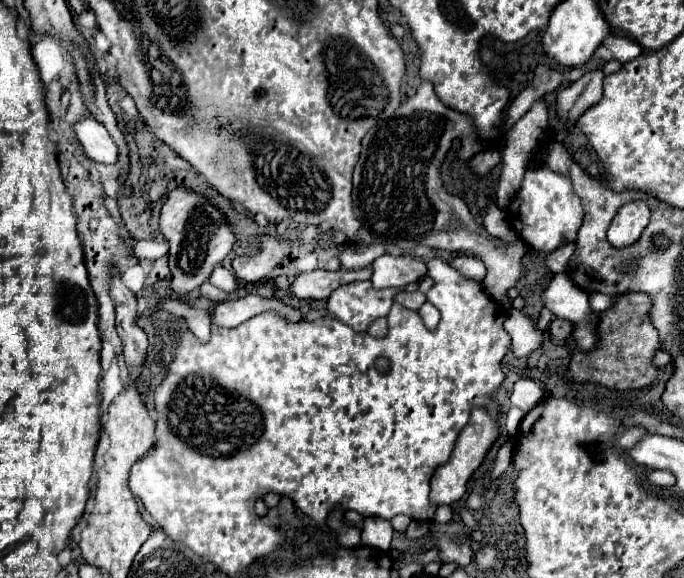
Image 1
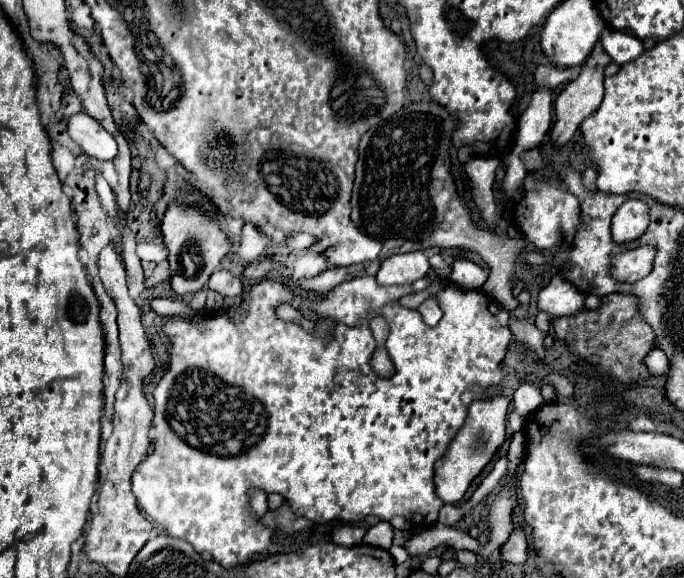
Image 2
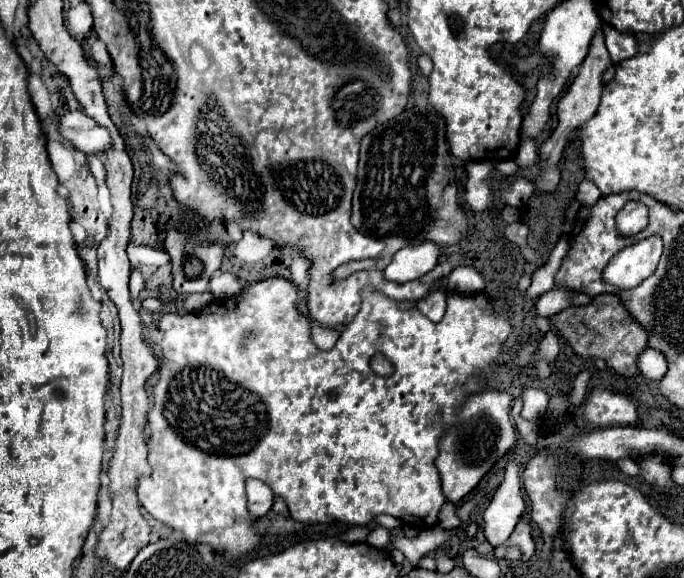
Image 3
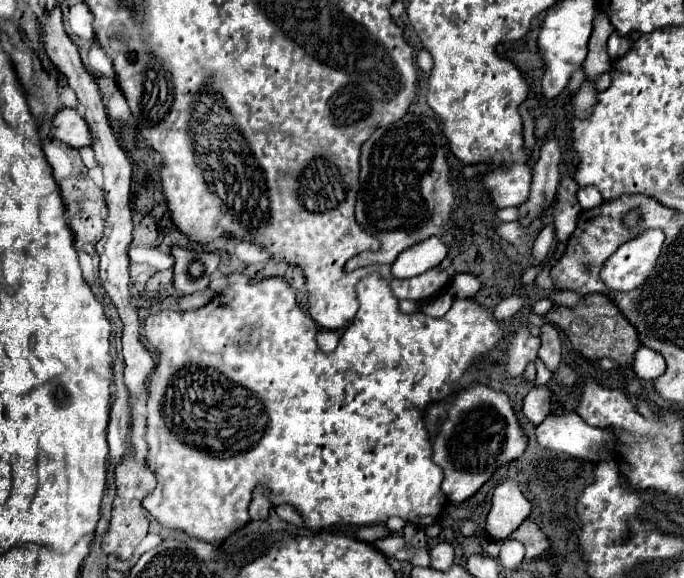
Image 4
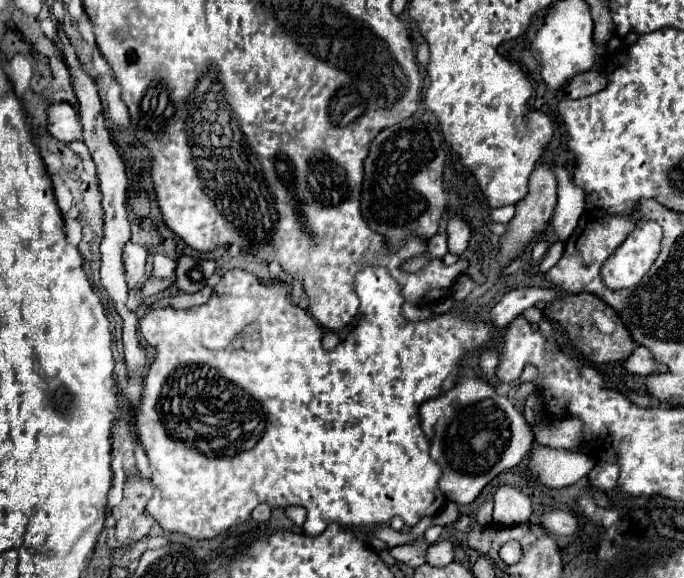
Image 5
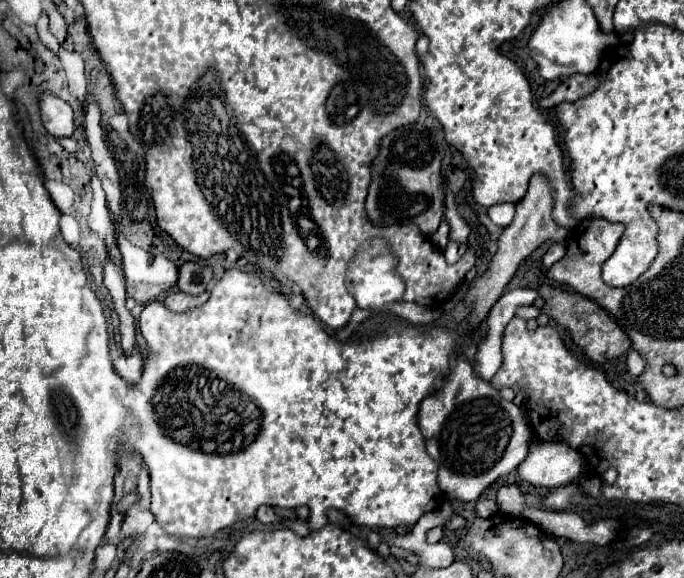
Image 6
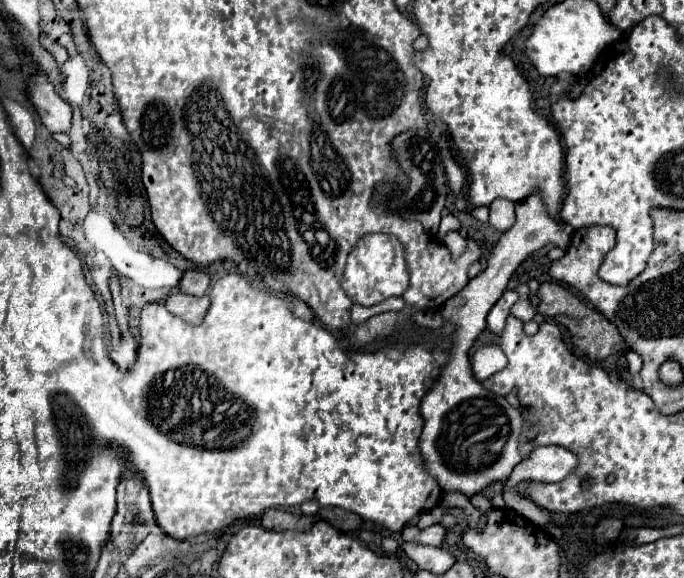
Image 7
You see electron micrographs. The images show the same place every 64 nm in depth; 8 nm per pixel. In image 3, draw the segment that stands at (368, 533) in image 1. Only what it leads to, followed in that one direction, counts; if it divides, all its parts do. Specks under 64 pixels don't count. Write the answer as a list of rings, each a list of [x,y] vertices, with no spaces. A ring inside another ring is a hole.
[[[378,526],[378,528],[374,528],[374,530],[370,532],[370,536],[368,536],[366,542],[370,542],[372,546],[378,546],[378,548],[384,548],[384,546],[388,544],[388,540],[390,540],[390,532],[388,532],[386,528]]]

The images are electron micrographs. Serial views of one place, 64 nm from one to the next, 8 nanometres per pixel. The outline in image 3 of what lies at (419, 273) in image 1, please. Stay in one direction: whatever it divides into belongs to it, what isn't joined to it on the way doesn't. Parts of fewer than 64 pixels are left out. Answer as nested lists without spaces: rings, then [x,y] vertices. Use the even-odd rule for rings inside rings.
[[[426,240],[424,244],[406,246],[394,254],[392,262],[384,270],[384,276],[394,282],[410,282],[422,278],[438,264],[440,254],[440,246],[432,240]]]

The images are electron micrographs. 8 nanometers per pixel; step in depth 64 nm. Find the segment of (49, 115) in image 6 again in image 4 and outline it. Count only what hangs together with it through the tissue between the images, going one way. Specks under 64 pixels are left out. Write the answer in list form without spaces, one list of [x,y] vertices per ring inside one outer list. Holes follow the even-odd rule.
[[[72,108],[58,110],[52,120],[52,126],[54,126],[54,136],[70,144],[72,148],[90,146],[90,128],[78,110]]]

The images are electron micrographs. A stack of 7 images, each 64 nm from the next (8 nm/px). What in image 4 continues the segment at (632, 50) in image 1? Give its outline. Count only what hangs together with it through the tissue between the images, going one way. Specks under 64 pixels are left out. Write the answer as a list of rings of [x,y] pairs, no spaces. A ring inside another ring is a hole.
[[[614,32],[614,34],[608,38],[608,54],[610,54],[610,58],[622,56],[624,52],[628,52],[628,48],[630,48],[630,42],[628,42],[626,38],[622,38],[620,34]]]

